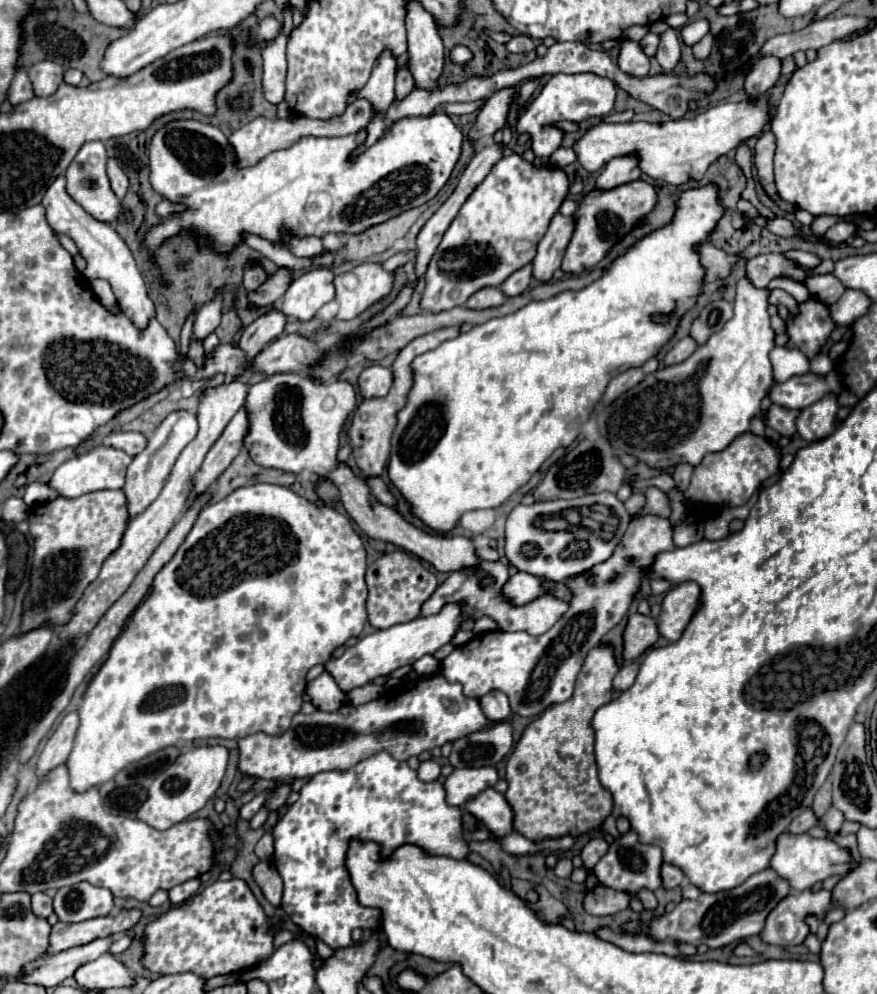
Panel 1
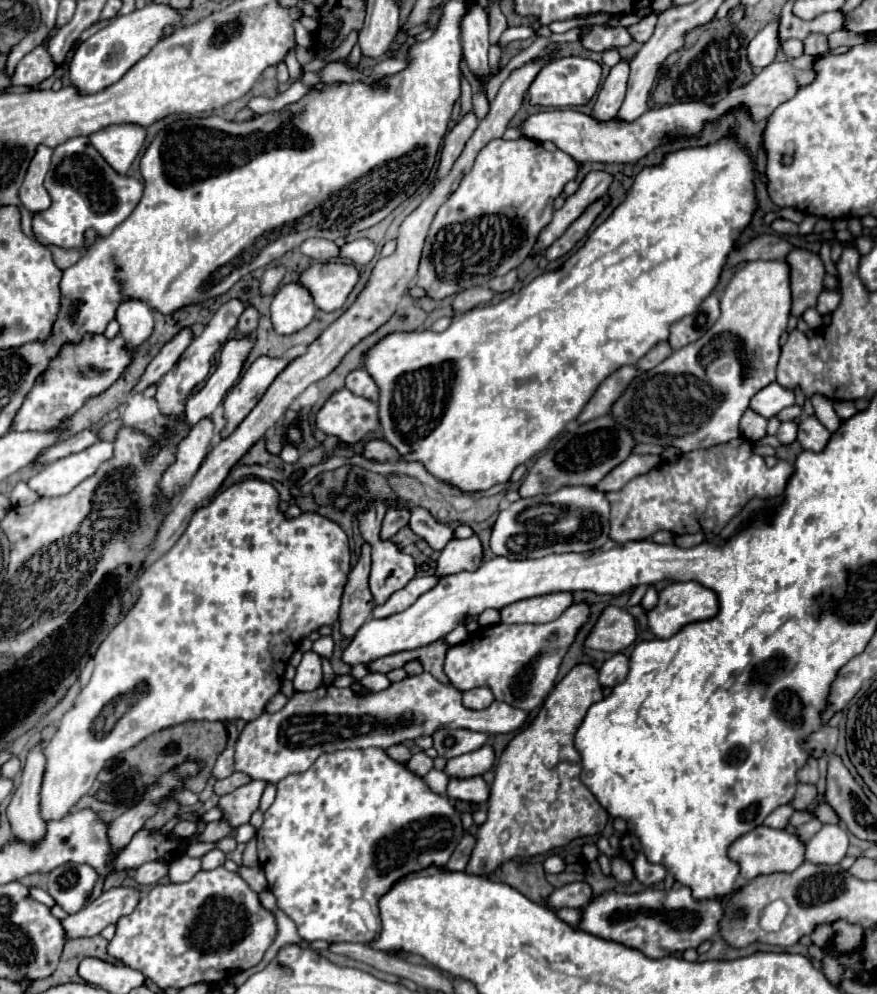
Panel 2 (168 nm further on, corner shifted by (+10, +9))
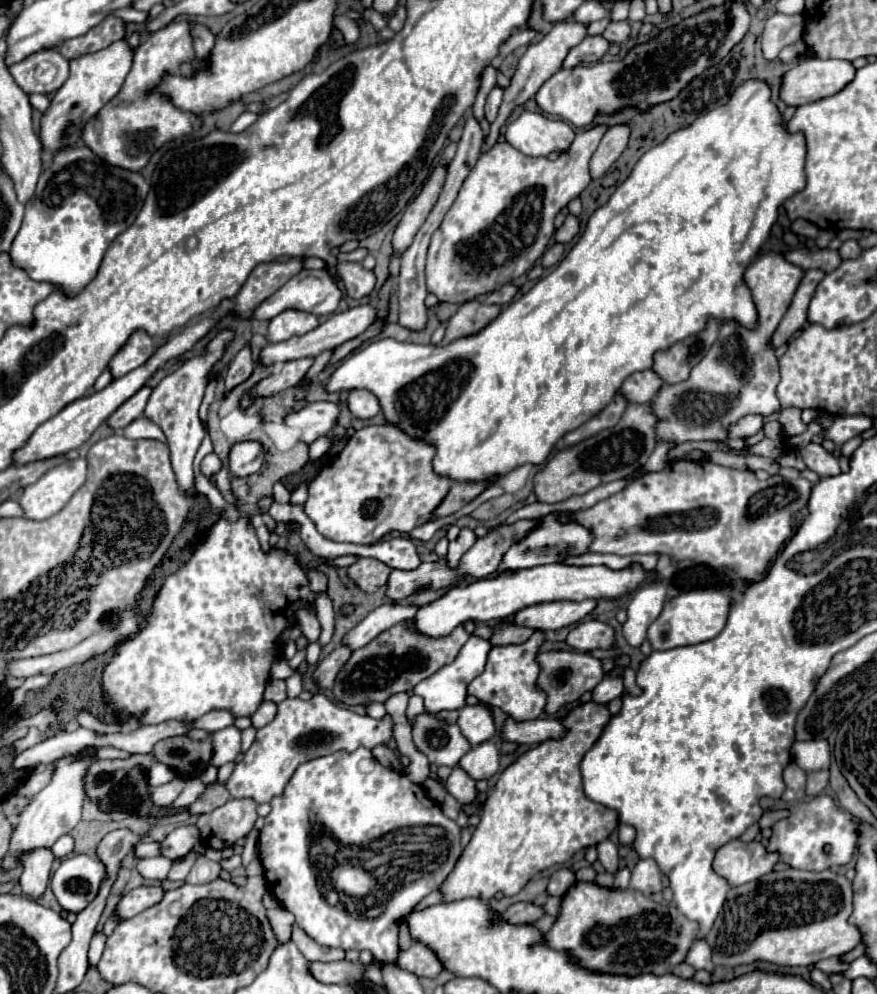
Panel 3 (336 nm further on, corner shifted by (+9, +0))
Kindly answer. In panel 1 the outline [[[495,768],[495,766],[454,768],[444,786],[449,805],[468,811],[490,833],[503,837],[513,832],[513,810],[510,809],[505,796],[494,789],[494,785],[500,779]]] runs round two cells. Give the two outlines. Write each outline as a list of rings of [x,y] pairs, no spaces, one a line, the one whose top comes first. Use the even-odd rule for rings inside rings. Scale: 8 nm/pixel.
[[[495,766],[454,768],[444,786],[449,805],[464,808],[465,802],[500,779]]]
[[[494,787],[482,790],[465,802],[463,810],[473,814],[478,822],[495,836],[503,837],[513,832],[513,810],[505,796]]]

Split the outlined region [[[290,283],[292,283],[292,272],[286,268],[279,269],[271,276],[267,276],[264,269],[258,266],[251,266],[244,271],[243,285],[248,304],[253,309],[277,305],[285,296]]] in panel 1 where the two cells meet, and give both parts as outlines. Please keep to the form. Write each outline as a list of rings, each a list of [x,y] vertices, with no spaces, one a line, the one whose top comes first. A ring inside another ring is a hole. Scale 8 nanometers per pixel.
[[[251,266],[244,271],[243,285],[246,292],[257,292],[260,285],[265,284],[265,280],[268,278],[264,269],[258,266]]]
[[[281,268],[265,280],[265,284],[260,285],[257,292],[246,292],[248,304],[251,307],[277,305],[285,296],[287,288],[292,283],[292,272],[286,268]]]

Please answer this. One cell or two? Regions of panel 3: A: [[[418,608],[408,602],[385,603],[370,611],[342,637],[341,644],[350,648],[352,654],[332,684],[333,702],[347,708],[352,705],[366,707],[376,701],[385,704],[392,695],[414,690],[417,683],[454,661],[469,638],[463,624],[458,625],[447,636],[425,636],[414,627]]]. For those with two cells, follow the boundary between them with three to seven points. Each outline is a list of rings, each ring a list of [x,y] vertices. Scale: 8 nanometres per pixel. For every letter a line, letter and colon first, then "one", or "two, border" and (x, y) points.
A: two, border (413, 619), (411, 617), (401, 620), (386, 628), (362, 646), (352, 650)

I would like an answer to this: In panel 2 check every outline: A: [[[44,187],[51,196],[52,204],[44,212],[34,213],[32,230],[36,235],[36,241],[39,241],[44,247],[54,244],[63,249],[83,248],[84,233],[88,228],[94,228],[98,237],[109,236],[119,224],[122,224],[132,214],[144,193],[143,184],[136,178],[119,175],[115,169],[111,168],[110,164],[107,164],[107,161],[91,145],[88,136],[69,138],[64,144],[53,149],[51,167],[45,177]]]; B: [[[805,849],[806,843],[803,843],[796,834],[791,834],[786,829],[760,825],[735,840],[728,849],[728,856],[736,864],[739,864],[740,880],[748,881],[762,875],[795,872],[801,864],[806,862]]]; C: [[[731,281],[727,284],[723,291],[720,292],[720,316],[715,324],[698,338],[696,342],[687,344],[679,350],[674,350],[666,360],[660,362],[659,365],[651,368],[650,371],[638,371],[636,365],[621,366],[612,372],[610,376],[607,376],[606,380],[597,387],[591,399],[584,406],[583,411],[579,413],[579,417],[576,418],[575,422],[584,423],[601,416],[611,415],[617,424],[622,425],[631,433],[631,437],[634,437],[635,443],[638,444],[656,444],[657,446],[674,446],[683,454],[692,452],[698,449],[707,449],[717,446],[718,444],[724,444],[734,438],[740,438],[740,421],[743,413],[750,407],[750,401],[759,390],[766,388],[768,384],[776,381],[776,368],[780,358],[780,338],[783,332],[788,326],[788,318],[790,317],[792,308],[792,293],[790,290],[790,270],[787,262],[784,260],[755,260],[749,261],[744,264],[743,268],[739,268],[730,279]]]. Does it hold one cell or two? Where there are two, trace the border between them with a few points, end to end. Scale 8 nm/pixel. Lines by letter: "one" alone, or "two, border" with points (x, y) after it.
A: one
B: one
C: two, border (638, 371), (626, 385), (622, 394), (610, 406), (608, 414)

